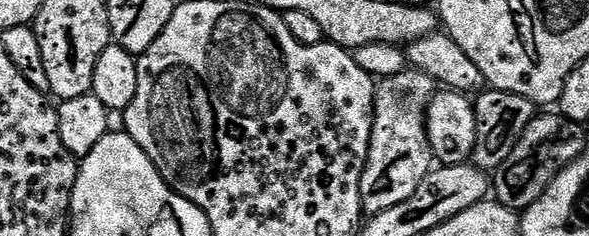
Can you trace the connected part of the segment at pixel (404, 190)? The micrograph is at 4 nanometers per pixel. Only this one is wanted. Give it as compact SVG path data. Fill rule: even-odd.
M404 69L388 79L378 80L375 89L375 124L371 134L365 169L361 173L359 193L363 215L370 217L417 193L417 185L433 170L431 146L427 140L427 106L437 84L425 73Z

